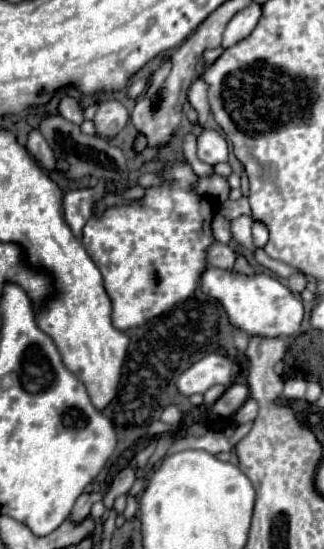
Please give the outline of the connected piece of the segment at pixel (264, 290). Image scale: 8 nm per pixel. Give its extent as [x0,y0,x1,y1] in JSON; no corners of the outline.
[202,267,304,337]

